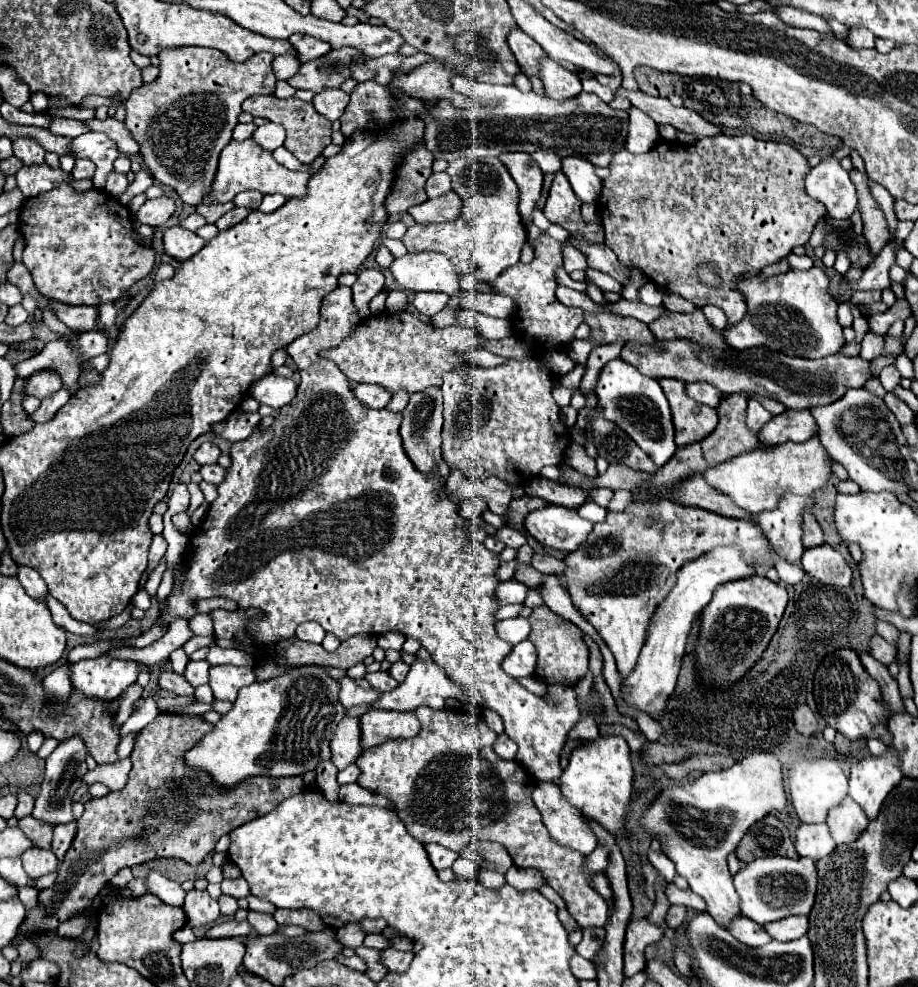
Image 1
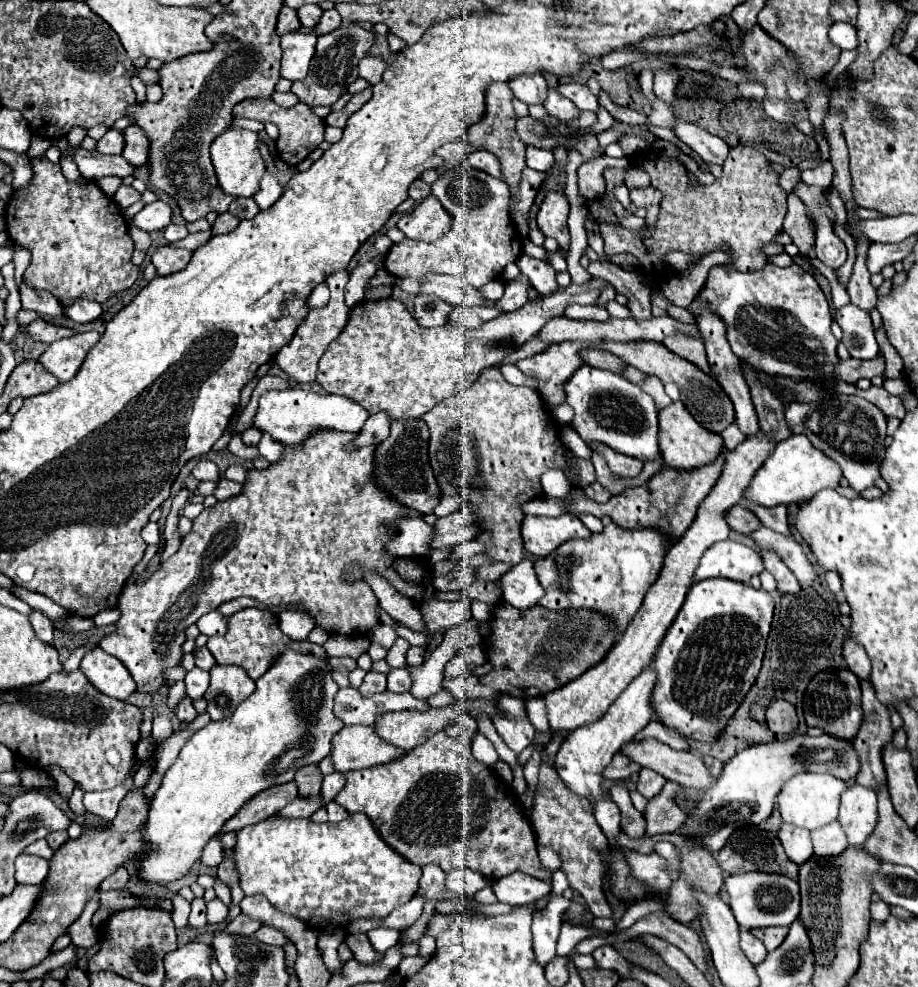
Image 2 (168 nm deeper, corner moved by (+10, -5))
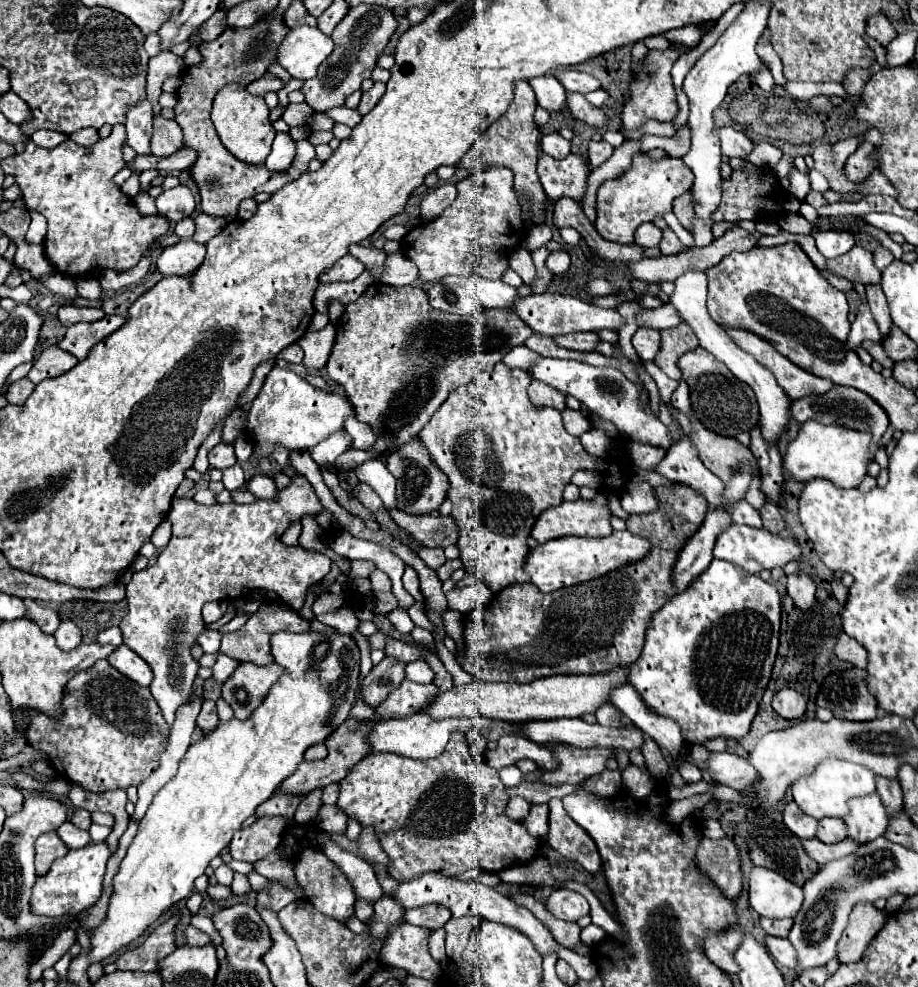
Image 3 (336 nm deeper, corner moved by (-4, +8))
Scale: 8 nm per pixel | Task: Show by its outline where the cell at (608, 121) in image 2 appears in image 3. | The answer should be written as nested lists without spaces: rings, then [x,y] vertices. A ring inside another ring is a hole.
[[[655,35],[644,39],[647,48],[665,50],[671,46],[671,43],[662,35]]]

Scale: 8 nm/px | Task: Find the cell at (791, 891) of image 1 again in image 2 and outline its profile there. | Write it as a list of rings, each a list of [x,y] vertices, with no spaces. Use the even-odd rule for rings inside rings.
[[[741,872],[725,878],[725,888],[729,892],[729,906],[739,922],[739,926],[753,930],[765,926],[789,926],[799,916],[799,884],[785,876],[773,872]]]

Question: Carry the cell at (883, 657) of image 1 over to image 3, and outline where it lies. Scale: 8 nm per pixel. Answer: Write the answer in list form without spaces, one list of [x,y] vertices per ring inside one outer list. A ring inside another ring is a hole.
[[[845,633],[837,635],[837,643],[833,647],[833,653],[837,659],[847,661],[853,667],[859,667],[859,669],[867,667],[867,651],[863,651],[863,647],[859,647],[859,643],[855,643],[855,639],[847,637]]]

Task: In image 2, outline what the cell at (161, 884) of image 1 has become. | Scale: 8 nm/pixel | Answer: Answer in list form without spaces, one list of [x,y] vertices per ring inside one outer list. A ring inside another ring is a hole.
[[[175,894],[175,896],[171,898],[171,904],[173,904],[171,918],[173,918],[175,930],[181,930],[181,928],[187,926],[187,916],[189,916],[189,910],[191,910],[191,908],[189,908],[189,902],[187,902],[183,896]]]

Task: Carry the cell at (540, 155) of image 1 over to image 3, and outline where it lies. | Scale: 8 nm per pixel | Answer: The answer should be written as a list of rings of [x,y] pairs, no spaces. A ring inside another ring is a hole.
[[[553,131],[541,137],[541,149],[551,157],[567,157],[571,153],[571,143],[565,141],[557,131]]]

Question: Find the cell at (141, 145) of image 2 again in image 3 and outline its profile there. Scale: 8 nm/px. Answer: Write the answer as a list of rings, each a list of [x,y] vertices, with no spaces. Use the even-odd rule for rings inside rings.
[[[155,117],[151,147],[157,157],[167,157],[177,153],[179,149],[185,147],[181,127],[175,121],[169,121],[165,117]]]

